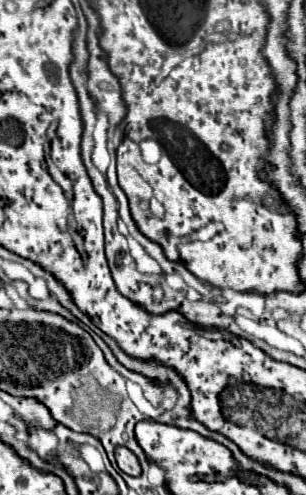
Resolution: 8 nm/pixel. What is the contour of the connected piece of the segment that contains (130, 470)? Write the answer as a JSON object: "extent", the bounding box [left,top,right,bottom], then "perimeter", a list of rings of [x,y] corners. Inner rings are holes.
{"extent":[115,446,141,476],"perimeter":[[[125,446],[115,448],[115,460],[117,460],[117,468],[123,474],[129,474],[129,476],[139,476],[141,474],[141,466],[139,466],[135,454],[131,450],[127,450]]]}

